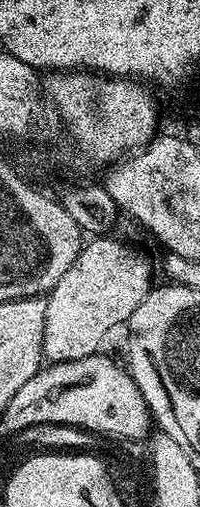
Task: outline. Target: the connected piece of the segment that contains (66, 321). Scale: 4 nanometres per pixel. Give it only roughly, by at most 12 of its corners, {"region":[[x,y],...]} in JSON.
{"region":[[91,237],[45,295],[43,359],[99,353],[151,288],[148,259]]}

